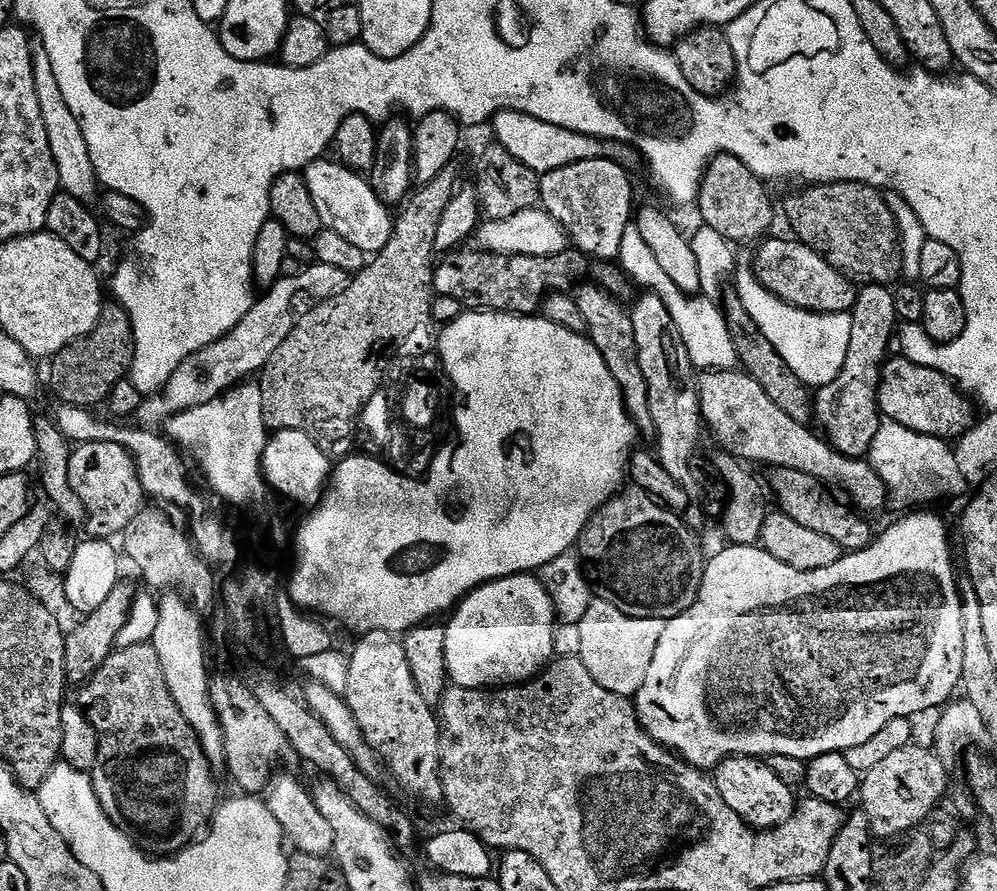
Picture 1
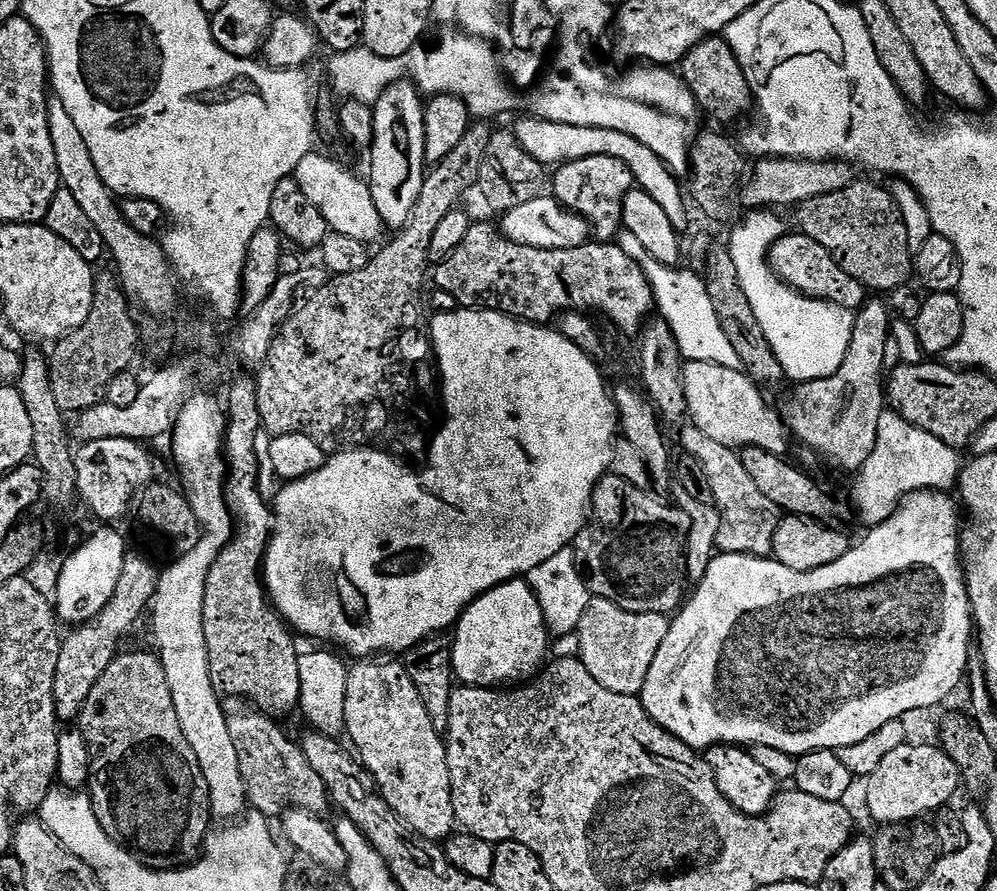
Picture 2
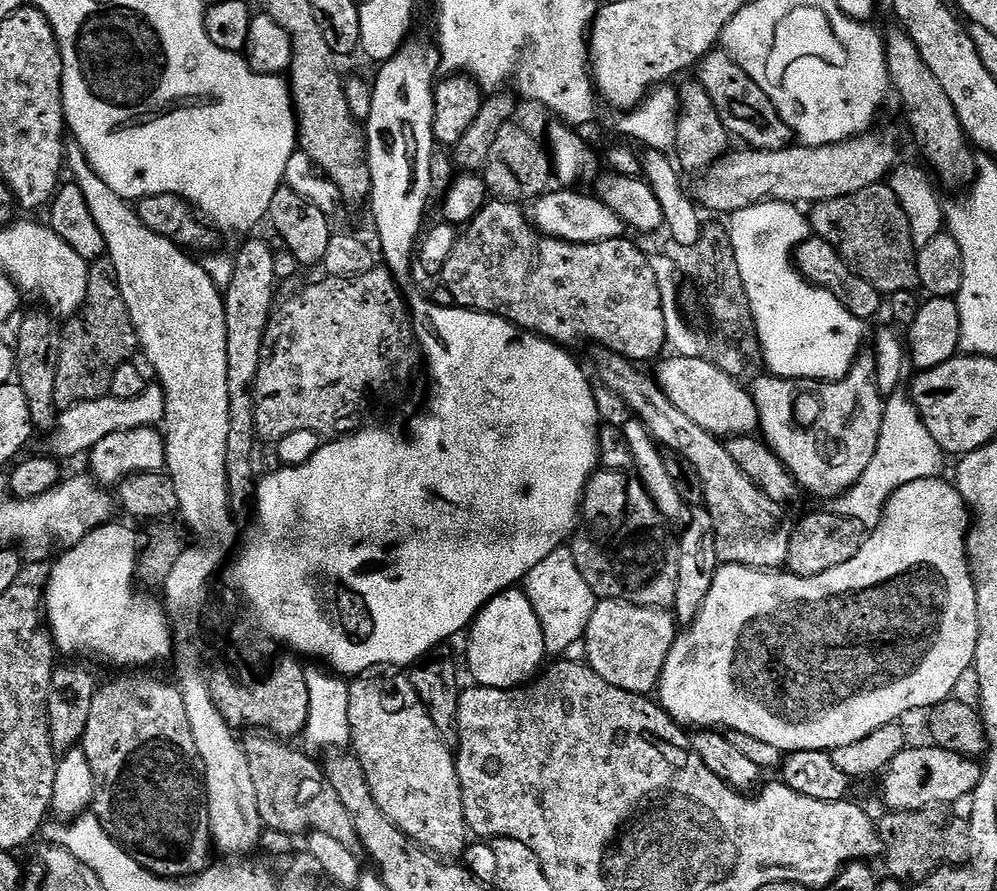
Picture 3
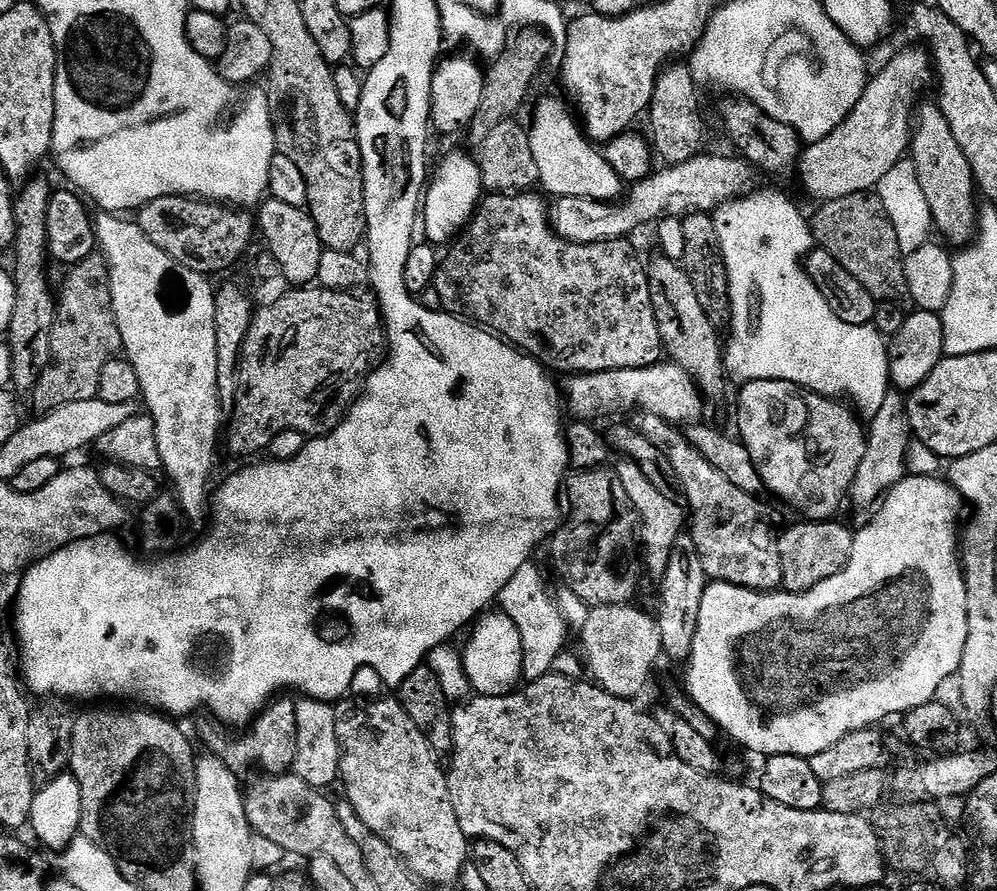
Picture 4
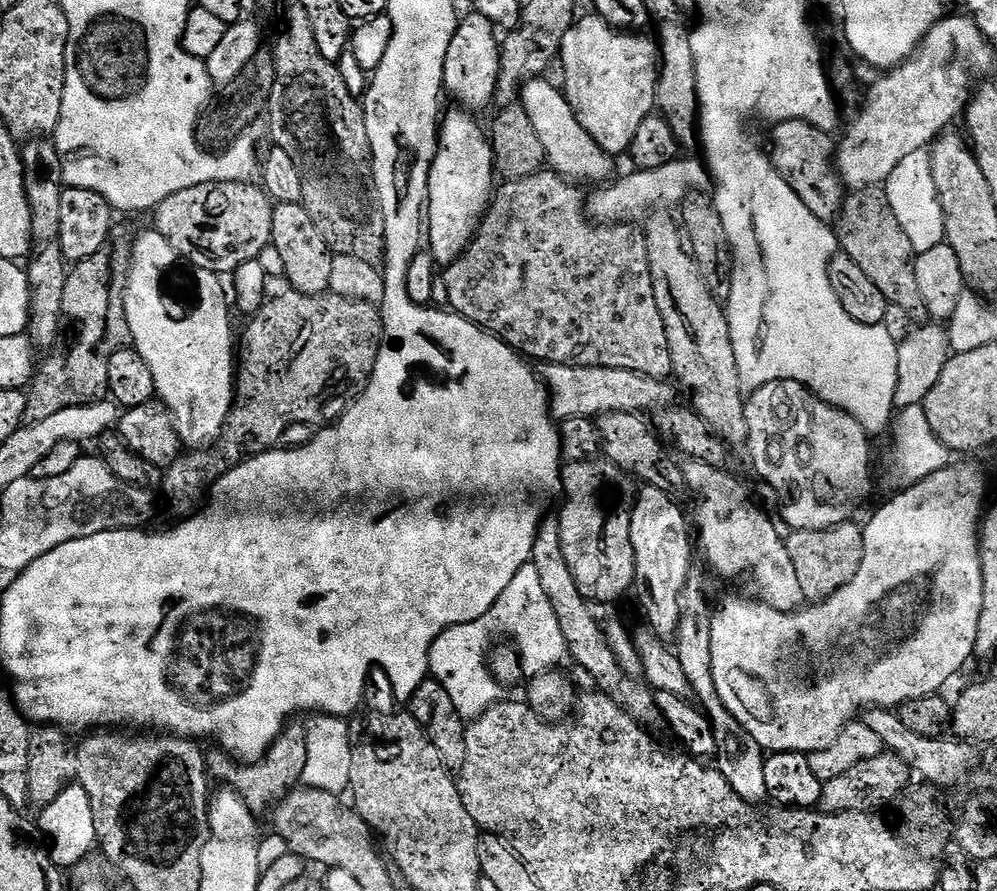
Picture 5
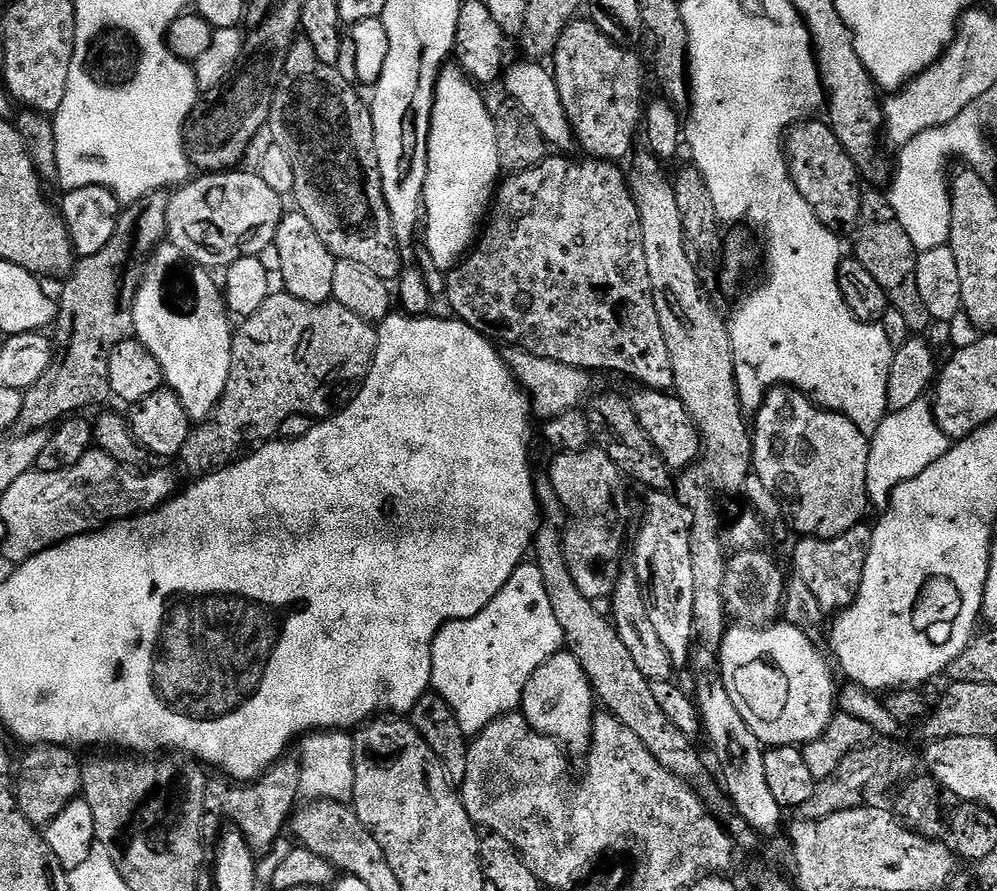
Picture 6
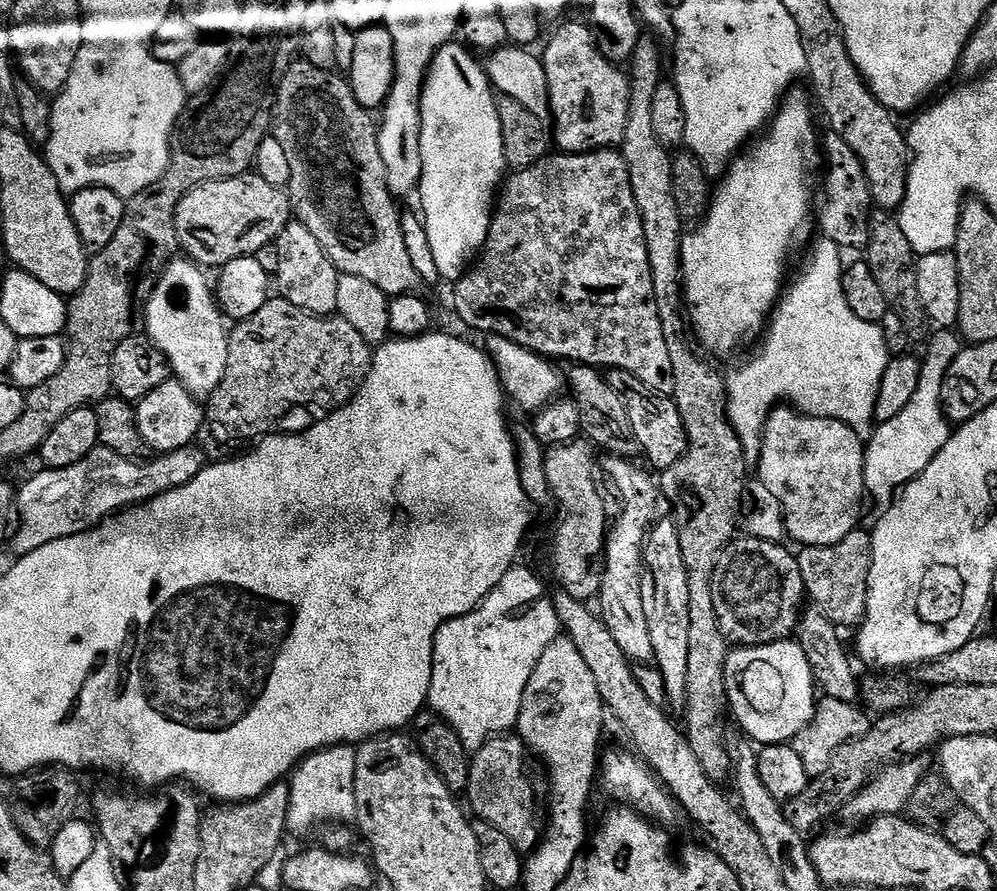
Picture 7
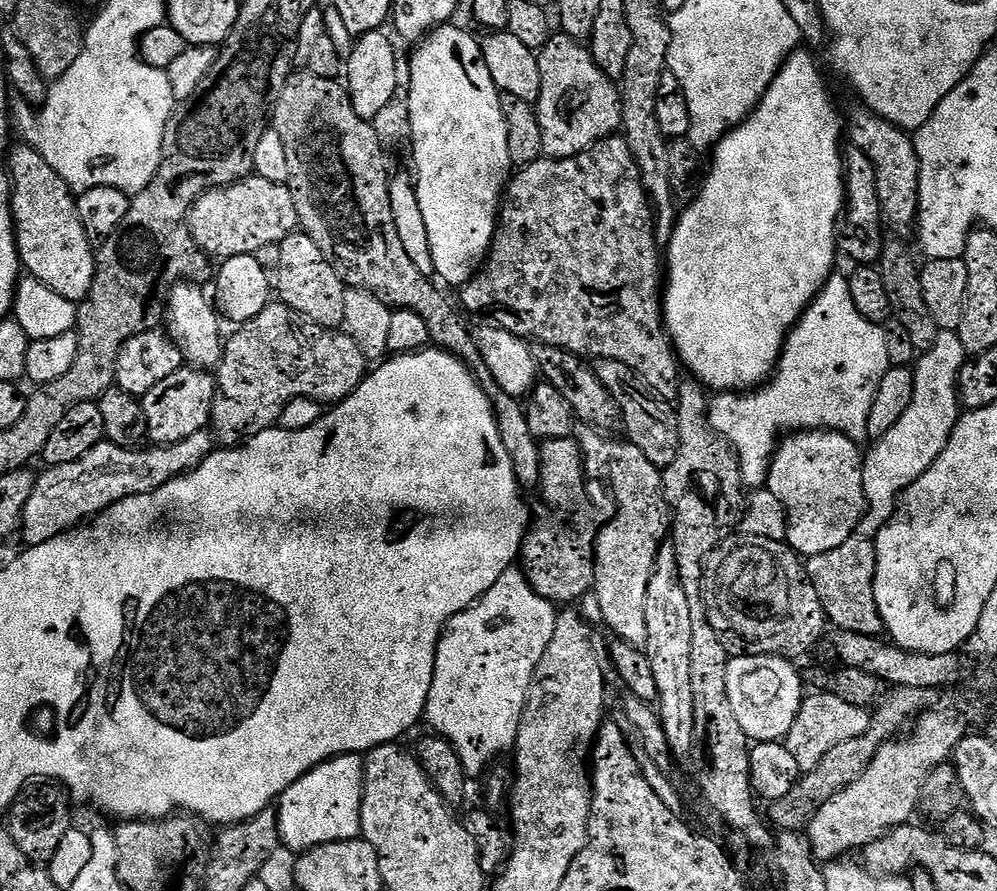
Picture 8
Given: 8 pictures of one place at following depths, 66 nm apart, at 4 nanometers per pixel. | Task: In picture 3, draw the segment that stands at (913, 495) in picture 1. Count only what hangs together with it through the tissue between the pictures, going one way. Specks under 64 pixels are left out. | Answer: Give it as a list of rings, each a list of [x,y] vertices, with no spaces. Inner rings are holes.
[[[898,390],[889,395],[885,401],[882,430],[879,432],[878,446],[871,456],[866,470],[860,475],[843,495],[833,497],[828,510],[836,516],[857,521],[866,530],[871,530],[880,524],[884,516],[885,506],[889,499],[902,486],[918,480],[935,479],[942,473],[945,453],[935,442],[933,435],[920,420],[920,411],[911,397]]]

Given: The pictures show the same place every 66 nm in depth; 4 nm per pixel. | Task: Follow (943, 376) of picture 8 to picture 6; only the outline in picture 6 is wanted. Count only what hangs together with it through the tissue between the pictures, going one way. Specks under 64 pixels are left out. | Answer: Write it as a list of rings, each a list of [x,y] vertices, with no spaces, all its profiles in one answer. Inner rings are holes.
[[[927,399],[906,406],[906,410],[889,412],[868,445],[866,486],[869,501],[873,505],[887,505],[899,484],[922,474],[922,470],[938,462],[938,458],[942,458],[942,454],[946,454],[949,447],[950,437],[938,426],[932,405]]]

